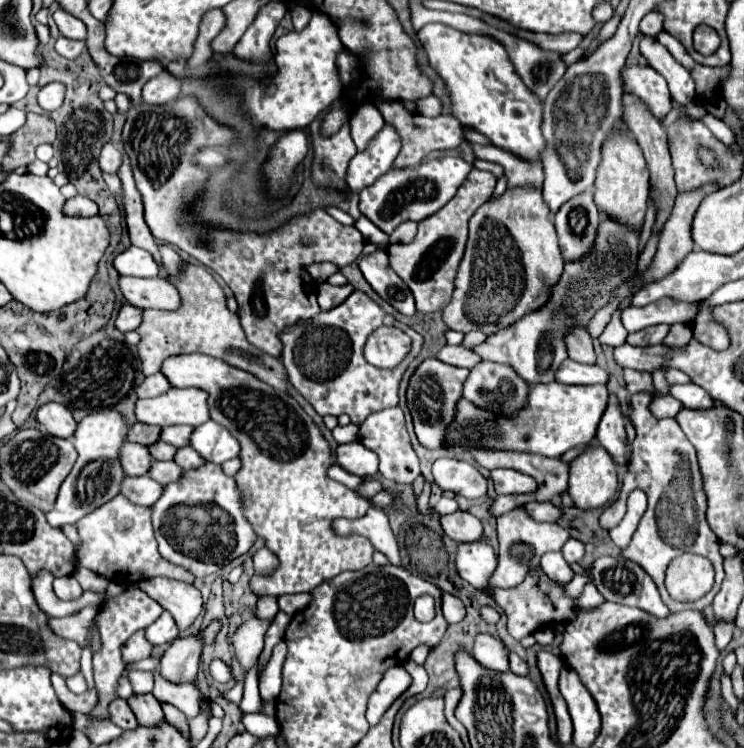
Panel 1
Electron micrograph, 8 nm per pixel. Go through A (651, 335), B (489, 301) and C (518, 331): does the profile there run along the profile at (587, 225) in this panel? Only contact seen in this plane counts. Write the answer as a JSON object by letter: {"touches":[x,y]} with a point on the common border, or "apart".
{"A":"apart","B":{"touches":[557,240]},"C":{"touches":[592,246]}}

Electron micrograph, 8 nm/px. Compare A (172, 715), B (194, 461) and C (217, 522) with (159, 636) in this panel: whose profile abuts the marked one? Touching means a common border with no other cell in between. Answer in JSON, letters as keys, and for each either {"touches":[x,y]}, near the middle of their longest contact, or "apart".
{"A":"apart","B":"apart","C":"apart"}

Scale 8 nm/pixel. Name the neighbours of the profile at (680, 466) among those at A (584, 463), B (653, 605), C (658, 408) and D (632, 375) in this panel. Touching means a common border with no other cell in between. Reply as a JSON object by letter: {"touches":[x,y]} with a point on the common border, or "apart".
{"A":{"touches":[616,494]},"B":{"touches":[651,579]},"C":{"touches":[653,413]},"D":{"touches":[643,391]}}

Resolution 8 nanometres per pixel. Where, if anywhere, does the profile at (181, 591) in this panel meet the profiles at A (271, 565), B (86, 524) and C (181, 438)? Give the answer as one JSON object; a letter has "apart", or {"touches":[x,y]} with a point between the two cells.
{"A":"apart","B":{"touches":[166,576]},"C":"apart"}

